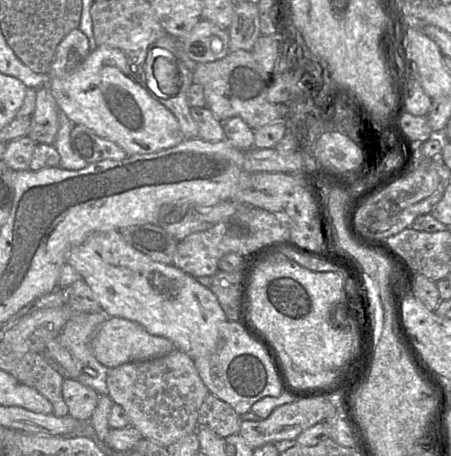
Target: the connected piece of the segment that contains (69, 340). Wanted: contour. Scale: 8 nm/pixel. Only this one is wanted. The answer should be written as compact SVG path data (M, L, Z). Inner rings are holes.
M103 311L99 313L74 312L66 322L60 335L60 341L68 347L82 363L83 371L76 378L82 384L96 390L99 395L108 396L107 373L109 368L101 364L93 355L91 338L101 323L107 319ZM85 366L97 369L96 379L91 379L86 373Z

